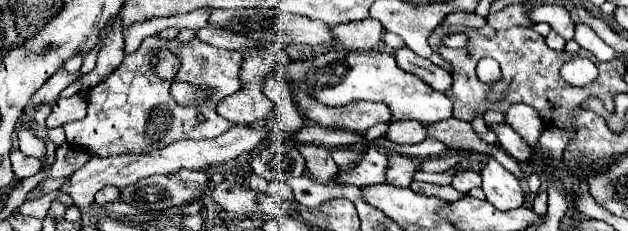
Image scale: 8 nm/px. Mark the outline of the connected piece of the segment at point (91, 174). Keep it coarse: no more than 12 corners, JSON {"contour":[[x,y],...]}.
{"contour":[[235,126],[219,138],[181,140],[151,154],[93,156],[59,192],[77,208],[105,186],[201,170],[253,150],[265,132]]}

